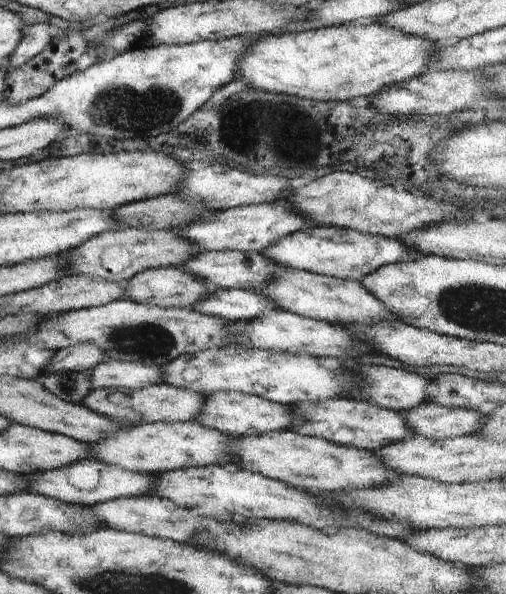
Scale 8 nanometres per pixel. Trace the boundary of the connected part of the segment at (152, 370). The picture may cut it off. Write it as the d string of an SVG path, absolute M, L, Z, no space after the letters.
M106 359L99 362L91 371L92 389L135 389L161 380L161 367L143 365L130 361Z

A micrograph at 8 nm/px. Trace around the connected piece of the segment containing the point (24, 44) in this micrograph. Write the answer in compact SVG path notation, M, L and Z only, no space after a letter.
M47 22L28 25L24 38L22 38L18 48L9 58L10 63L7 74L10 71L16 70L37 54L40 54L48 46L50 40L52 40L51 31L52 26Z

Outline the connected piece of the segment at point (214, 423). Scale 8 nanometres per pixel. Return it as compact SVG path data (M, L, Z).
M220 391L207 396L199 420L204 426L234 437L237 435L259 435L274 431L278 432L279 430L291 430L291 426L295 423L295 415L292 406L275 403L240 391Z

